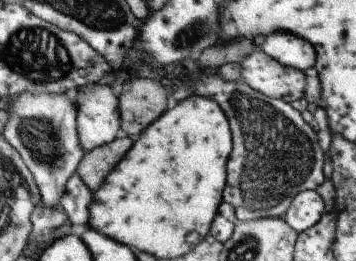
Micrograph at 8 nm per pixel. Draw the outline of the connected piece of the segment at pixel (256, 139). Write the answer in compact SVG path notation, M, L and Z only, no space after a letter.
M218 73L213 75L200 75L191 77L188 82L189 87L195 89L194 95L201 95L201 97L207 97L207 99L213 99L217 101L217 105L221 105L221 109L225 109L225 113L229 113L229 125L233 125L233 157L229 157L229 189L225 189L225 197L223 197L223 203L229 203L233 206L233 213L237 220L241 222L259 220L267 217L282 217L283 213L287 210L291 199L304 190L315 190L319 187L325 179L322 173L323 157L322 151L318 144L316 133L311 129L310 125L305 123L301 118L300 113L295 111L291 105L284 103L276 98L265 97L264 94L251 89L243 79L239 78L236 81L224 81Z

